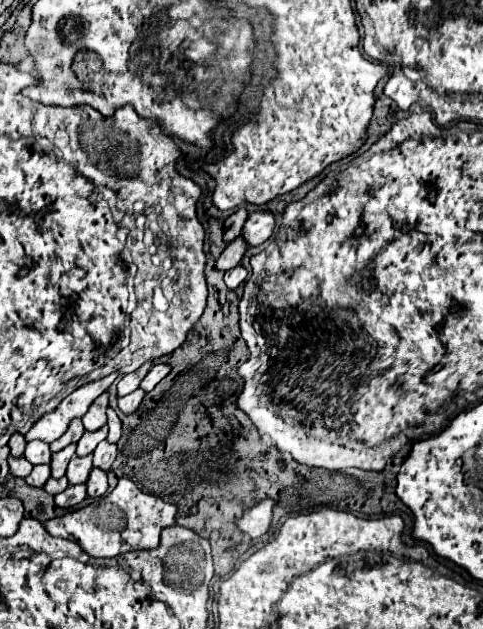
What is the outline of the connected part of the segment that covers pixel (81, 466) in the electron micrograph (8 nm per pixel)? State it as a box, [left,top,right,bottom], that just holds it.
[67,455,91,485]

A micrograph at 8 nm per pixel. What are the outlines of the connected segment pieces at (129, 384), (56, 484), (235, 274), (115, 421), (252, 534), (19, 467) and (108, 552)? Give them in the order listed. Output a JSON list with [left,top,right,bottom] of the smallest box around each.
[[117,361,153,397],[45,477,69,495],[225,265,247,289],[107,407,121,443],[235,499,275,539],[9,457,31,479],[45,477,177,557]]

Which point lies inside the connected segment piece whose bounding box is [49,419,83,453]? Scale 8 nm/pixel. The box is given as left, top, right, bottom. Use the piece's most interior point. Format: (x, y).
(75, 431)

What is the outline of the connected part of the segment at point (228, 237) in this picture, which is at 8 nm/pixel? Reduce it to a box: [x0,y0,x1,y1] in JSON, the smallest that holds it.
[223,209,247,243]

